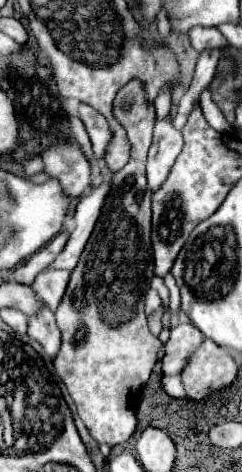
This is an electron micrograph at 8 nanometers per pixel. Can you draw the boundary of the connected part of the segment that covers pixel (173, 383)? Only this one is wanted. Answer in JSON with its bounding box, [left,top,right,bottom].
[162,376,186,398]

